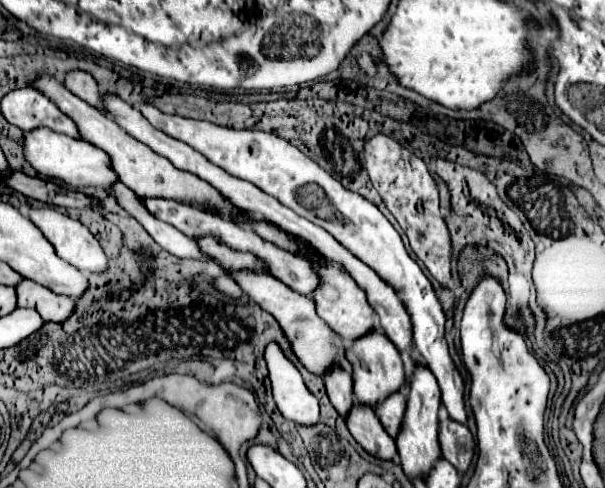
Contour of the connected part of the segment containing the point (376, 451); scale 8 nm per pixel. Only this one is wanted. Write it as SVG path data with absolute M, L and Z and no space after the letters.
M352 407L346 423L356 443L372 457L384 461L392 461L396 457L398 451L394 439L384 431L382 423L374 415L374 411L370 411L370 407Z

